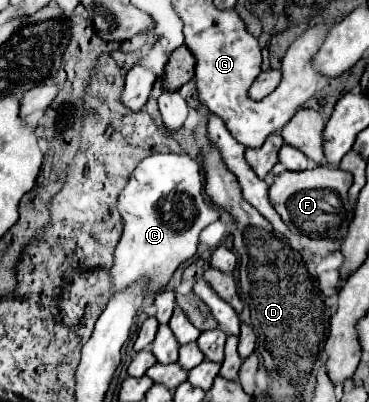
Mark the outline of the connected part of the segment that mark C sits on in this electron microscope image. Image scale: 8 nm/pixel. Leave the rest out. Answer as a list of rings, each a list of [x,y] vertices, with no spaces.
[[[153,154],[145,158],[119,196],[119,212],[125,228],[115,248],[113,290],[129,286],[137,278],[149,282],[147,292],[161,290],[175,268],[195,256],[201,230],[219,220],[219,210],[205,194],[203,166],[189,154]]]

